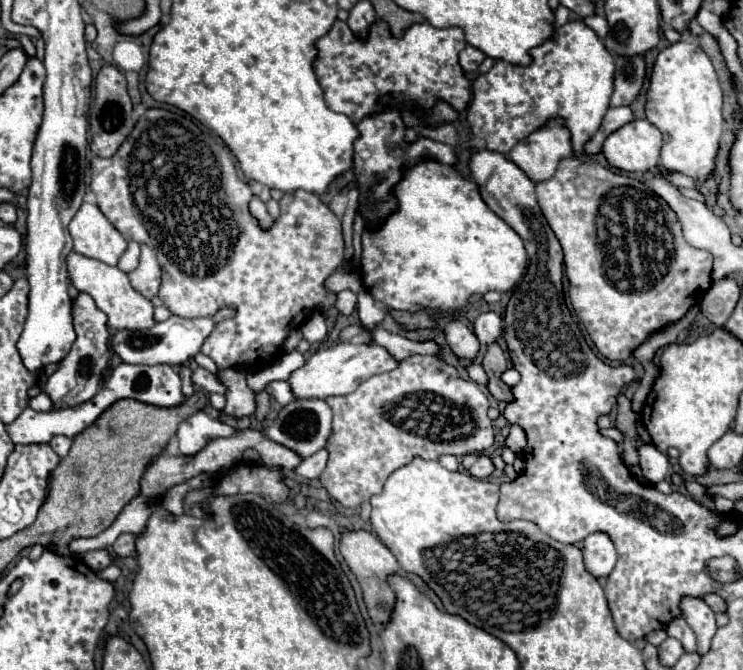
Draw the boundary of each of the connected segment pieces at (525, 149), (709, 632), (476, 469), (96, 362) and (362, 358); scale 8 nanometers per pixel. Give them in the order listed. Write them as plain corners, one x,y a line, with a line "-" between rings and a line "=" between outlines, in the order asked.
552,120
544,128
532,132
526,140
518,142
508,152
508,158
532,182
544,182
554,176
558,162
572,154
568,130
562,126
562,120
=
684,598
680,608
688,626
696,634
698,654
706,654
710,650
710,640
716,634
716,618
712,608
704,604
704,600
698,600
698,598
=
480,454
480,458
472,464
472,468
470,468
470,474
474,476
474,478
488,478
490,474
492,474
492,470
494,470
494,466
492,466
492,462
490,462
490,458
486,456
486,454
=
80,292
78,298
72,302
72,318
74,318
74,332
76,332
74,346
70,348
70,354
66,354
66,358
62,358
58,362
56,372
52,376
48,376
48,380
42,388
50,396
54,410
74,408
74,406
80,406
80,404
88,402
90,398
94,398
100,388
100,380
108,368
108,360
110,360
108,318
102,310
98,310
98,306
90,298
90,294
=
340,342
330,348
322,348
322,350
314,352
302,368
298,368
290,374
288,382
290,382
292,394
296,398
330,398
330,396
350,394
370,376
394,370
396,366
398,366
398,362
378,344
368,346
368,344

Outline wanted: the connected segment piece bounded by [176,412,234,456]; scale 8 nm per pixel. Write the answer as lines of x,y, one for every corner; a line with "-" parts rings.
196,412
178,426
178,446
182,456
194,456
206,448
206,444
220,436
232,436
234,428
210,418
206,412

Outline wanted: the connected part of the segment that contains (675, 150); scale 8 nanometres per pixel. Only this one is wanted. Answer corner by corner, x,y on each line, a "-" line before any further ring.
680,40
660,50
650,72
646,120
652,122
664,136
660,162
668,170
682,172
698,182
710,176
724,128
722,88
710,58
698,44

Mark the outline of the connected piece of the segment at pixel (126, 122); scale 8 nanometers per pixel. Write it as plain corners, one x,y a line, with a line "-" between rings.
106,64
96,76
96,100
90,110
90,132
92,132
90,148
92,152
96,156
110,158
120,148
120,144
126,140
126,136
132,132
132,128
134,128
132,102
126,92
126,78
116,66

